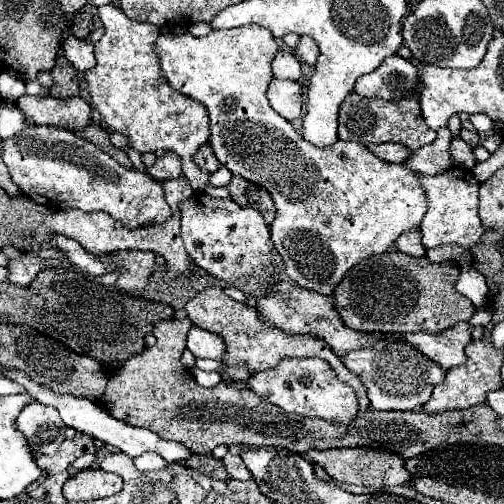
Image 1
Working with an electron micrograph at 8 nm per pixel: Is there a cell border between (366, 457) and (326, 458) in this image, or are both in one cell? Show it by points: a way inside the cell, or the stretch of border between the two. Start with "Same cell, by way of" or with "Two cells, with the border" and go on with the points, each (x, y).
Same cell, by way of (346, 457)

